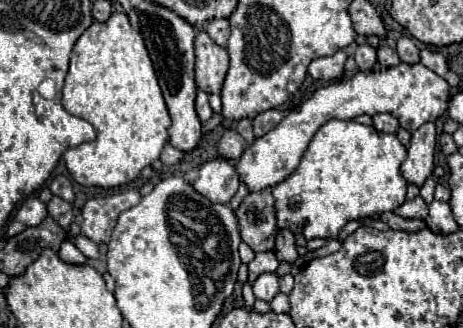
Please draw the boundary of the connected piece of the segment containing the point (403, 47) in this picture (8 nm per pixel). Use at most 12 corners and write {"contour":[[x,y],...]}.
{"contour":[[398,38],[396,52],[406,64],[420,60],[416,42]]}

